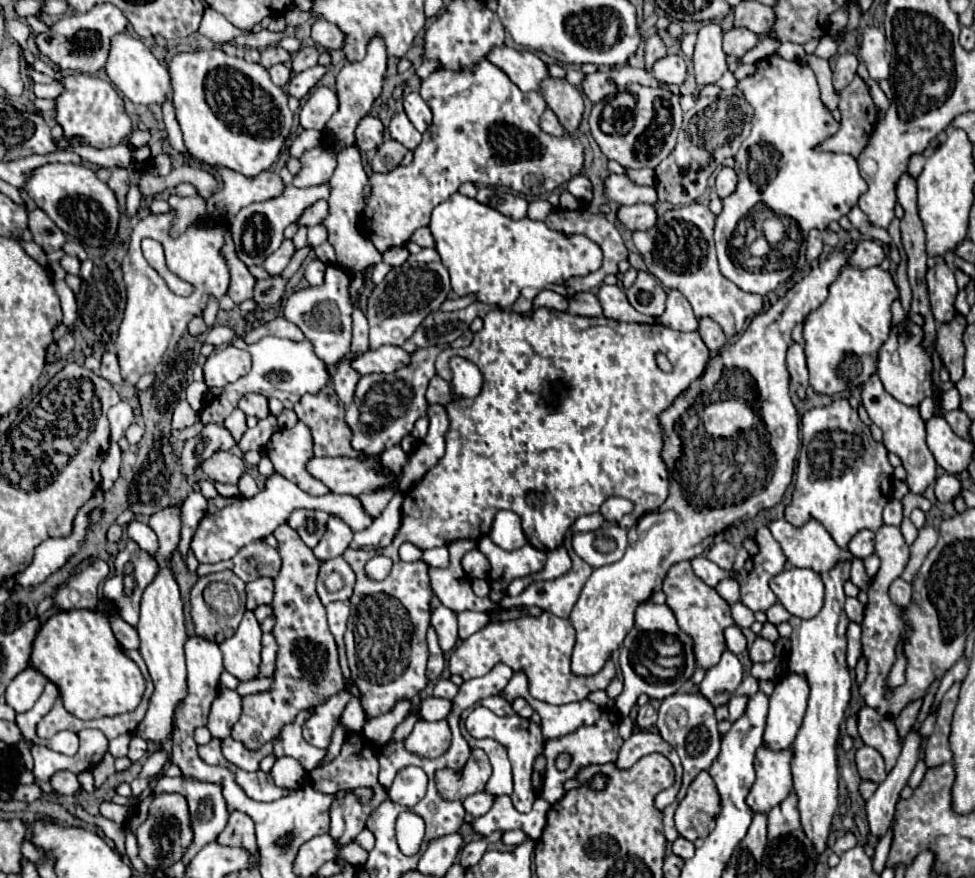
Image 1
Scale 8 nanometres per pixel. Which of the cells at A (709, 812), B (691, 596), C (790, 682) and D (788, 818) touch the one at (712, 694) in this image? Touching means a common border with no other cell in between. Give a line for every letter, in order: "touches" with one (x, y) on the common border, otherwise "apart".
A: apart
B: touches (718, 661)
C: apart
D: apart

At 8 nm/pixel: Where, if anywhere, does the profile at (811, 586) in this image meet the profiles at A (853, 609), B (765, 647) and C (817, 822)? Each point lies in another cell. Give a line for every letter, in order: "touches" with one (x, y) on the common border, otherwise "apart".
A: apart
B: apart
C: touches (822, 605)

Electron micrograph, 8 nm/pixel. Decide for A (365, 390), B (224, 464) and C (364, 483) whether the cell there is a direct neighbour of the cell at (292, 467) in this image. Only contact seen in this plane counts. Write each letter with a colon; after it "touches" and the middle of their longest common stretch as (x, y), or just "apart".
A: apart
B: apart
C: touches (315, 476)

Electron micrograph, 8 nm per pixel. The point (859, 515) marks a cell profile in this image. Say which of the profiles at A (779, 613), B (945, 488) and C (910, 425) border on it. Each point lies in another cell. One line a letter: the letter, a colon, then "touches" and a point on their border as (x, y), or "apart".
A: apart
B: apart
C: touches (884, 446)

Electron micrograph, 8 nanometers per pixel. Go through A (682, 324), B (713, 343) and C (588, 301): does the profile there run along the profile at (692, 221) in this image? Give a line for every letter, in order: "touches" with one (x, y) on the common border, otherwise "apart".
A: touches (687, 299)
B: touches (718, 324)
C: apart

